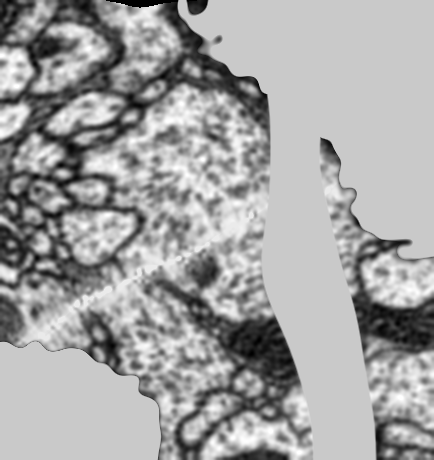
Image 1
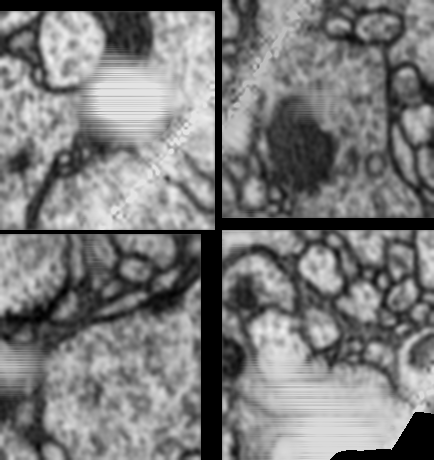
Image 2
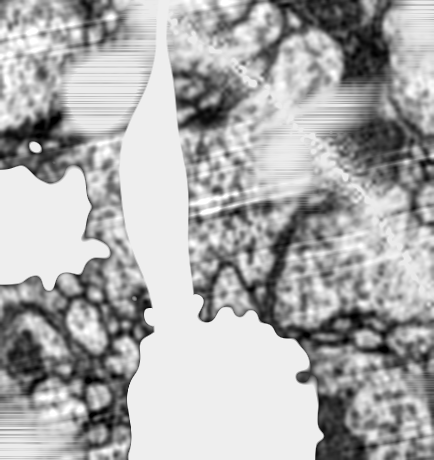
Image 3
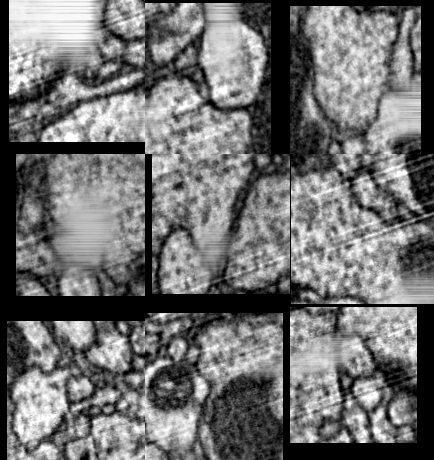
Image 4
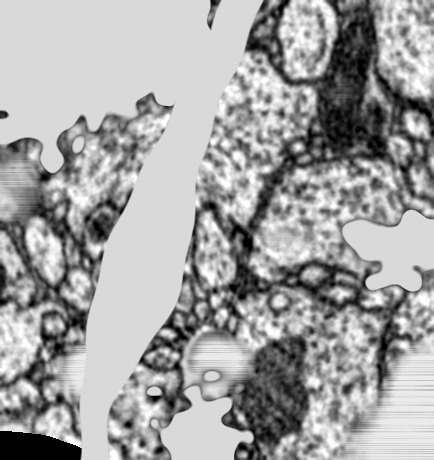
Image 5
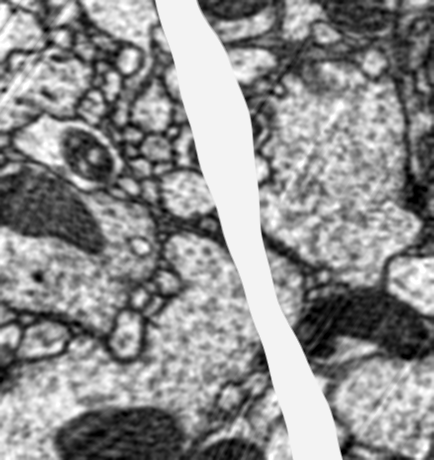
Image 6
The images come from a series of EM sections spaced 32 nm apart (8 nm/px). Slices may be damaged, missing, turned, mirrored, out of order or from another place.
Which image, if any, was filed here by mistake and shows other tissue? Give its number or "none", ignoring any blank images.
none

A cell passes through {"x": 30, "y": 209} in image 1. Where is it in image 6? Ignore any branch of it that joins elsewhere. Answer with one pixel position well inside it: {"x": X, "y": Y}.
{"x": 141, "y": 169}

